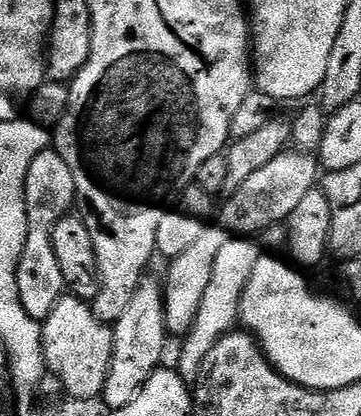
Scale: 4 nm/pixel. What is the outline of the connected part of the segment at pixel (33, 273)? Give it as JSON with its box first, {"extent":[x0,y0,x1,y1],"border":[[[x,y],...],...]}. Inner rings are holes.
{"extent":[16,147,76,322],"border":[[[48,147],[44,151],[40,151],[40,155],[36,155],[36,159],[32,159],[32,167],[28,167],[24,195],[26,196],[28,231],[26,232],[26,242],[24,243],[24,255],[20,255],[20,267],[16,267],[16,287],[20,291],[20,303],[24,303],[24,311],[28,311],[28,315],[32,315],[32,319],[43,322],[51,310],[48,301],[46,305],[45,273],[46,261],[48,265],[48,258],[51,256],[50,240],[52,239],[52,231],[56,227],[56,223],[60,223],[60,219],[67,216],[73,210],[70,208],[73,205],[75,208],[76,205],[72,171],[68,171],[68,163],[64,163],[64,159],[58,154],[57,149]]]}

